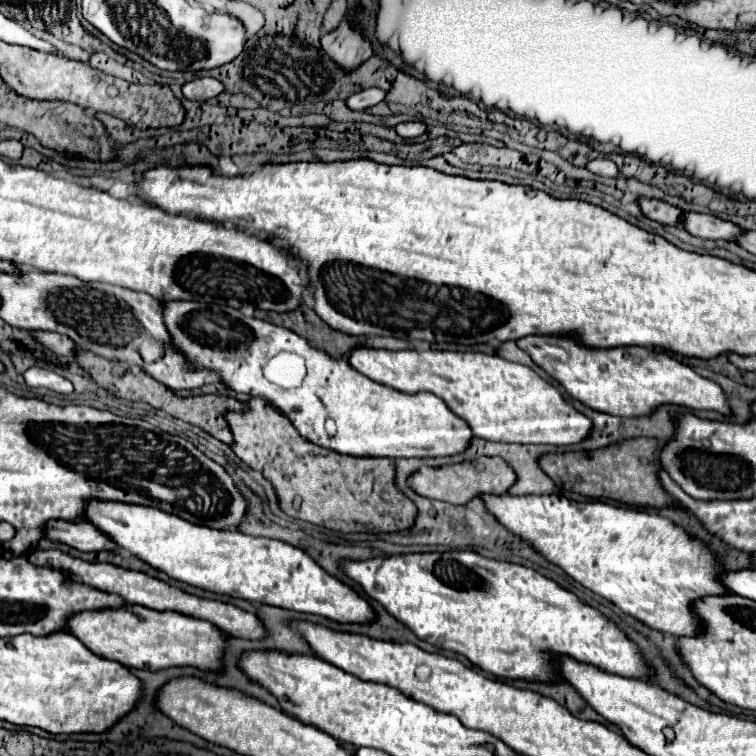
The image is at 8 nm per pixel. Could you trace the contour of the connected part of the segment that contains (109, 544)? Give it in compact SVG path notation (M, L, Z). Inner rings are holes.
M52 522L52 524L48 524L46 536L50 540L64 542L80 552L102 552L102 550L114 552L114 550L118 550L118 546L112 542L112 538L106 536L102 530L98 530L90 522L80 522L80 524Z

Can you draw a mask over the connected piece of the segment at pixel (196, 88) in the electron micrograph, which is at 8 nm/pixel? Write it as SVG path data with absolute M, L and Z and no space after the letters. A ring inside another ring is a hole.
M194 78L182 86L182 94L188 100L198 100L198 102L216 98L220 92L224 92L224 86L216 78Z

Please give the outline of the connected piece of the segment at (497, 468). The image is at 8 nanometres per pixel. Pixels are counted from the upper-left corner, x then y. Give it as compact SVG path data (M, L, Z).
M476 458L474 462L462 462L462 464L450 464L444 468L422 468L420 472L416 472L410 478L412 488L426 498L432 500L442 500L448 504L456 504L456 506L464 506L468 504L472 498L484 496L484 494L506 494L510 486L514 486L516 482L516 474L514 470L502 460L502 458Z

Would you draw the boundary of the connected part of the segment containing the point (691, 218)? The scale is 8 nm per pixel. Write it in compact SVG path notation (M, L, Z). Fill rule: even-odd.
M684 212L680 216L680 226L688 234L704 238L704 240L734 242L732 236L736 236L736 232L742 232L742 228L738 228L732 222L726 222L714 214L698 214L698 212Z

